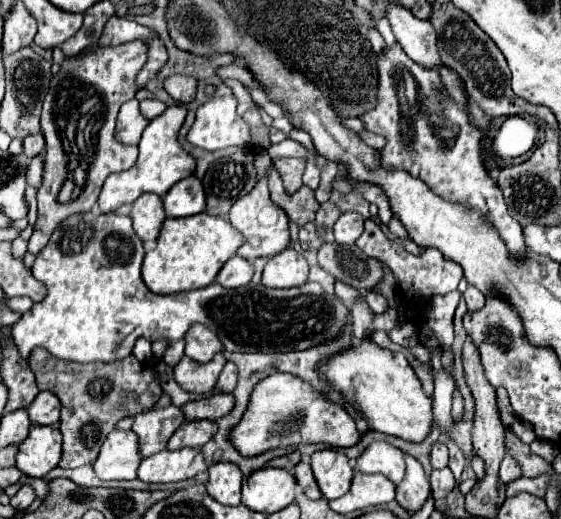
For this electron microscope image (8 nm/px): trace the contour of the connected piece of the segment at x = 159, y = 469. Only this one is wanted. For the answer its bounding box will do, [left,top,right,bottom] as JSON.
[138,448,206,482]

